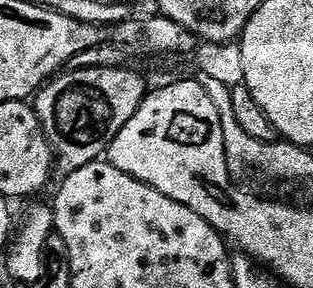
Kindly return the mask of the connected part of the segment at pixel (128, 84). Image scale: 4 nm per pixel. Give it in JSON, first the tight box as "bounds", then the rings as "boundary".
{"bounds":[36,66,145,173],"boundary":[[[93,66],[85,70],[71,70],[54,76],[36,94],[37,118],[55,154],[58,170],[70,173],[87,163],[102,160],[108,154],[111,143],[127,119],[139,111],[145,102],[145,81],[133,69],[119,66]]]}

